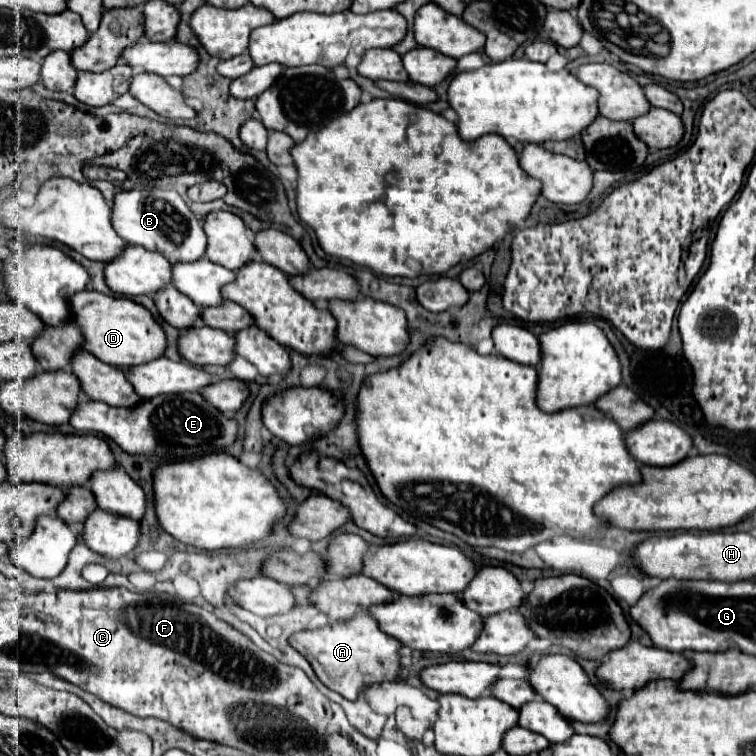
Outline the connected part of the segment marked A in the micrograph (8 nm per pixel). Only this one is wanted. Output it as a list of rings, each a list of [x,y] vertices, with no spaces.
[[[367,612],[357,614],[357,618],[349,618],[349,622],[333,622],[317,630],[297,632],[289,638],[289,644],[307,658],[317,678],[329,690],[347,700],[355,700],[359,690],[367,684],[395,680],[401,666],[401,656],[397,654],[401,644],[395,638],[381,634],[377,622]]]

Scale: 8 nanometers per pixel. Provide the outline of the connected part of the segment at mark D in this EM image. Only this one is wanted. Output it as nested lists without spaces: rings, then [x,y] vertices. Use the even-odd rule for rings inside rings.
[[[83,290],[69,296],[69,308],[73,310],[73,322],[85,332],[85,350],[97,356],[105,364],[113,366],[137,366],[163,356],[165,332],[155,322],[151,312],[129,298],[115,298],[95,290]]]

